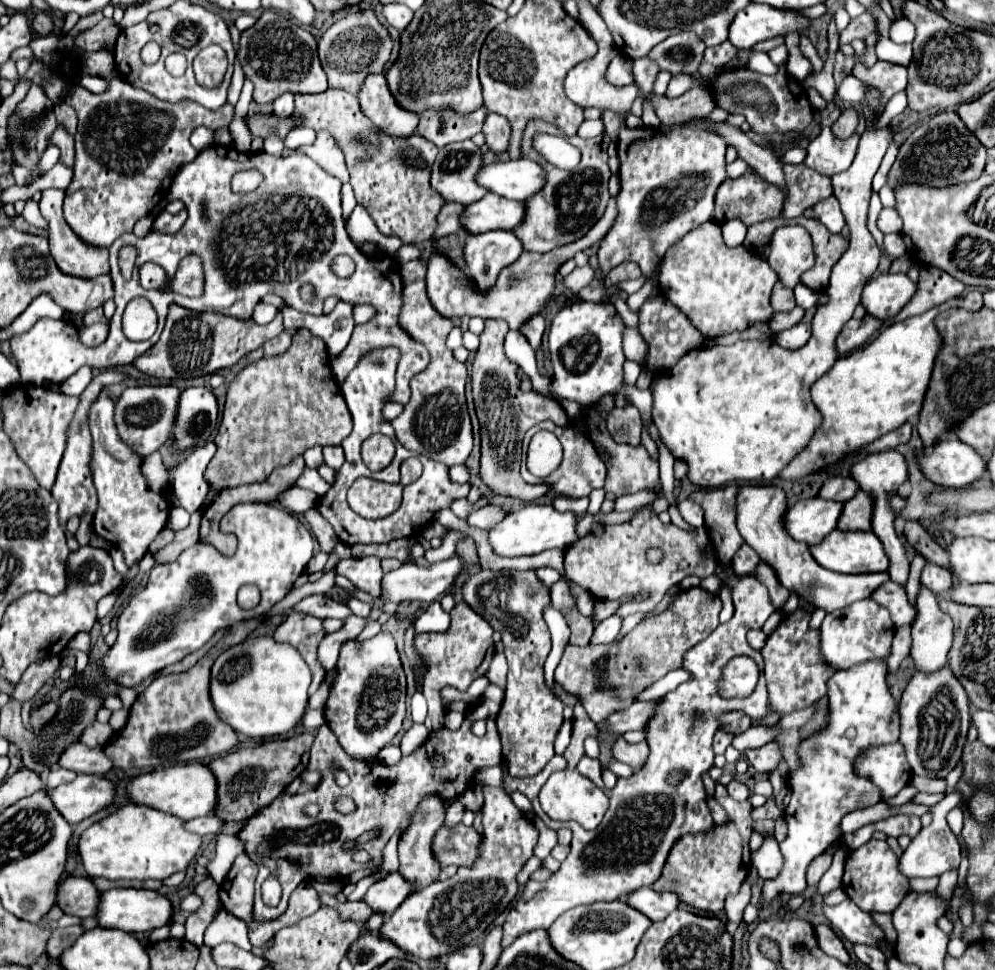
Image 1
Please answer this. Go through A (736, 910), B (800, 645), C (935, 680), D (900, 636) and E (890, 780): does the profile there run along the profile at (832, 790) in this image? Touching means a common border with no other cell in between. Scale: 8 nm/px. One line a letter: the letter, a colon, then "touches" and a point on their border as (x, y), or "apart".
A: touches (743, 911)
B: touches (828, 680)
C: touches (898, 721)
D: touches (886, 667)
E: touches (868, 775)

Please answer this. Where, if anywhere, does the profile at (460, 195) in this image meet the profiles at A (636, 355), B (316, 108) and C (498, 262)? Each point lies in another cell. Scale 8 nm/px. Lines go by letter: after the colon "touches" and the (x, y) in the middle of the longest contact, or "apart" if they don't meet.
A: apart
B: touches (433, 186)
C: apart

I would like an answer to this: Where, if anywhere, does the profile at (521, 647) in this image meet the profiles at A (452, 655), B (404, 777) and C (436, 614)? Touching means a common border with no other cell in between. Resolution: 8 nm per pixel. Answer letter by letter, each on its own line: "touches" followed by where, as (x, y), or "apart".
A: touches (479, 614)
B: touches (501, 704)
C: apart

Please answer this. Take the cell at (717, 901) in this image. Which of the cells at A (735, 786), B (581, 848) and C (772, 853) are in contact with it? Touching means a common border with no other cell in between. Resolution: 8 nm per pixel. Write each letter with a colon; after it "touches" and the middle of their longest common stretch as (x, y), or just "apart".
A: touches (732, 796)
B: touches (673, 846)
C: touches (750, 860)

